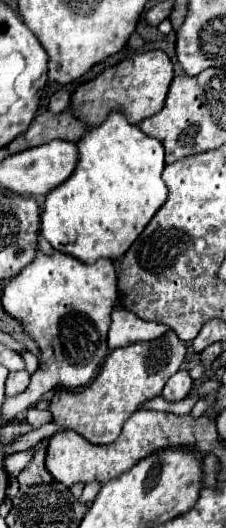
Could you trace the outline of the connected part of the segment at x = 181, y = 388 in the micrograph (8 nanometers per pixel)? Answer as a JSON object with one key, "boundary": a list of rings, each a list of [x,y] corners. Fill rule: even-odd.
{"boundary":[[[180,369],[166,381],[162,397],[166,401],[180,401],[180,399],[184,399],[188,395],[188,391],[192,389],[192,383],[194,383],[194,379],[190,377],[188,369]]]}

